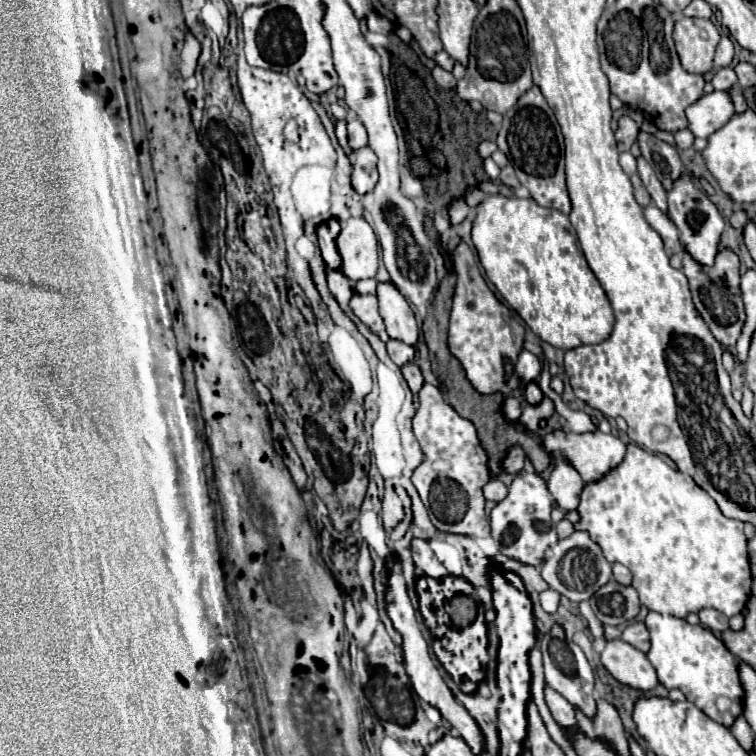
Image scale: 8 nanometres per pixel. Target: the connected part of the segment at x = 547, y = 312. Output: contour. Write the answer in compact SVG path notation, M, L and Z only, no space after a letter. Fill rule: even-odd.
M498 194L488 196L476 212L472 242L478 250L478 258L502 298L520 314L536 336L560 350L572 350L582 344L600 344L612 334L612 306L580 250L576 230L566 214L538 206L532 198L504 198Z

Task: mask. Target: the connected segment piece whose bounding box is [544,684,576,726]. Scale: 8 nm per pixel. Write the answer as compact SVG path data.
M548 684L544 686L544 694L546 694L546 704L554 716L554 720L560 724L560 726L572 726L576 724L576 718L574 718L574 706L562 696L558 694L554 688L550 688Z

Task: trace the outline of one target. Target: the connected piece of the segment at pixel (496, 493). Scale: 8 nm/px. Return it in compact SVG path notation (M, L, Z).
M492 478L492 480L484 486L484 496L486 496L486 500L500 502L500 500L506 498L506 494L508 494L508 488L506 488L506 484L502 484L498 478Z

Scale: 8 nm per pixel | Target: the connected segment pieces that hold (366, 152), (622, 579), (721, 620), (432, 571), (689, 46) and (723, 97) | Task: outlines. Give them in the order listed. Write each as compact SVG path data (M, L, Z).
M360 148L360 152L354 154L354 166L352 166L352 188L358 194L368 194L374 190L378 182L378 170L376 170L376 154L370 148Z
M612 564L612 572L614 572L614 580L616 580L618 584L628 586L628 584L632 582L632 574L630 574L630 570L628 570L626 566L622 566L622 564Z
M706 608L706 610L700 610L698 616L700 616L700 622L706 628L710 628L712 632L724 632L728 628L728 618L722 612L718 612L718 610Z
M422 552L422 554L412 554L416 568L420 568L424 574L432 576L432 578L442 578L446 576L446 568L438 562L438 558L434 556L434 552Z
M682 18L674 26L674 42L682 66L692 74L712 70L714 50L720 42L720 32L710 20Z
M712 92L702 96L696 104L686 110L690 130L698 138L708 138L712 132L722 128L734 116L734 104L730 92Z

